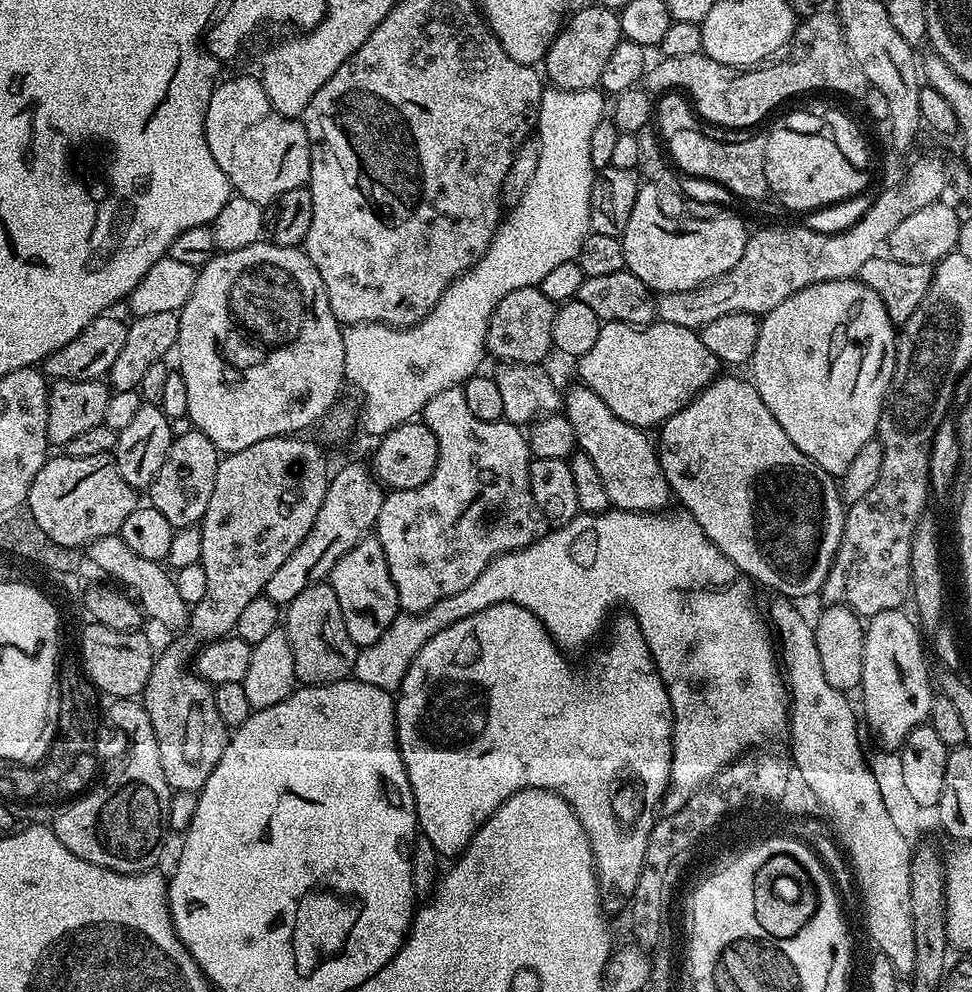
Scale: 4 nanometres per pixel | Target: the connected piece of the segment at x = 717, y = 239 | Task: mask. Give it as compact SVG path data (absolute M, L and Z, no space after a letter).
M644 182L638 190L638 198L634 198L634 210L630 210L630 222L626 222L622 237L624 267L656 294L694 290L723 272L729 272L738 258L742 258L749 235L750 228L731 214L708 221L666 217L658 208L654 186Z

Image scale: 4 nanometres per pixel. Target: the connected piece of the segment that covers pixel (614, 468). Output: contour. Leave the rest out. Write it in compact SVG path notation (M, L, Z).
M573 383L569 392L562 396L562 415L569 420L576 435L579 451L585 452L594 462L602 482L606 486L609 505L621 512L659 512L669 507L670 489L663 472L660 470L660 458L655 443L648 441L649 433L635 428L630 422L622 422L584 384Z

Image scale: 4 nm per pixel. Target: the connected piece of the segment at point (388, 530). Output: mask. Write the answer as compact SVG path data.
M457 386L434 394L426 402L422 423L441 443L438 462L432 476L417 488L397 488L385 495L374 535L386 554L390 578L398 590L398 602L405 613L415 614L430 610L434 602L466 590L494 558L507 552L527 548L541 535L542 517L536 508L534 494L530 494L530 462L534 459L527 443L521 444L447 444L447 440L460 440L478 428L474 414L466 406L463 387Z

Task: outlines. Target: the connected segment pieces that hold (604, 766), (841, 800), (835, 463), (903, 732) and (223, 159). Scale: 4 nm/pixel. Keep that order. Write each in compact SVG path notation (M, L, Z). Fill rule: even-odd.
M498 602L478 614L470 614L470 618L462 618L462 622L454 622L446 626L426 646L422 646L414 662L408 667L408 673L400 682L396 702L396 747L400 750L400 757L406 766L406 774L410 778L410 786L416 803L416 823L419 831L430 842L434 842L434 850L441 857L459 857L468 847L477 830L516 792L527 788L545 788L558 794L572 807L582 830L588 835L592 847L592 860L596 863L596 878L600 886L600 895L609 913L620 908L619 900L627 901L635 893L638 878L642 874L642 862L646 858L646 846L652 833L652 825L658 819L658 805L668 790L668 779L671 768L671 748L674 743L674 707L667 694L667 686L660 677L657 661L652 660L653 649L644 637L640 624L635 616L623 614L616 620L616 629L612 632L612 641L605 646L604 652L596 656L592 664L592 679L579 680L572 673L570 665L564 661L565 653L556 647L552 636L544 624L538 622L530 610L518 606L514 602ZM636 772L636 784L632 784L630 773Z
M776 598L772 604L772 624L774 629L775 639L778 641L778 660L782 665L782 676L786 681L787 691L790 693L790 719L788 721L788 731L790 739L792 738L792 752L790 751L790 760L798 771L798 777L801 785L809 793L811 793L818 802L827 804L830 809L830 818L834 825L835 831L841 836L844 835L844 840L848 843L848 852L852 855L850 858L850 868L854 873L855 882L862 882L864 884L865 892L868 897L868 910L869 920L871 920L872 935L875 936L875 941L878 942L878 947L882 950L882 954L886 958L890 958L890 962L896 967L897 973L908 974L911 973L912 967L916 965L916 947L914 946L914 922L910 914L910 866L912 865L912 854L914 851L914 844L902 836L897 827L894 826L892 819L890 819L889 811L886 810L886 805L882 800L882 793L879 789L878 782L875 780L875 774L872 773L869 761L864 760L864 752L860 749L860 732L856 729L856 716L858 720L858 712L852 709L852 704L848 701L849 697L845 693L834 690L834 686L830 686L830 682L826 682L826 674L822 674L822 658L818 658L818 642L816 641L816 629L807 620L798 609L795 608L793 601L788 598Z
M859 278L827 280L821 284L798 290L790 298L786 298L786 302L774 306L774 310L765 312L760 320L758 342L754 346L754 354L750 361L751 382L758 390L762 402L766 402L766 410L770 410L770 414L774 414L778 426L782 426L782 430L786 430L786 438L790 438L790 442L794 442L794 446L798 446L798 450L802 450L802 454L806 454L806 458L810 458L818 466L822 466L822 470L826 470L834 478L843 476L846 466L850 466L850 462L854 462L858 450L862 450L862 446L866 446L866 442L876 436L880 411L884 405L890 382L894 378L897 335L897 325L893 324L892 319L886 314L886 306L882 306L882 300L878 298L878 294L874 294L874 290L870 290L870 286L866 286Z
M895 608L894 610L882 610L882 614L874 614L867 617L866 627L864 629L864 665L862 666L862 678L860 679L860 688L864 692L864 712L862 708L862 716L868 719L868 724L872 727L872 732L885 744L883 746L888 750L899 749L900 745L904 743L905 738L910 734L910 730L914 730L919 724L925 723L932 714L932 702L934 699L934 680L928 677L928 664L924 661L924 648L926 652L926 644L920 641L922 637L921 629L918 627L917 621L911 615L907 616L907 611Z
M249 74L232 76L215 85L206 106L204 119L206 146L214 154L214 162L226 174L231 191L242 198L250 199L261 206L275 202L286 190L303 188L310 178L310 142L299 119L278 114L270 102L268 91L264 89L263 79Z

